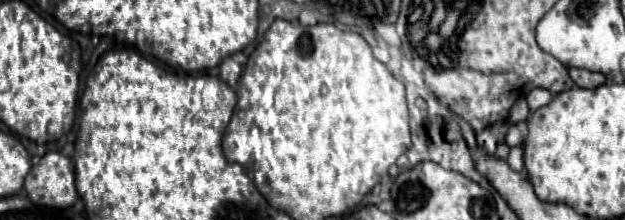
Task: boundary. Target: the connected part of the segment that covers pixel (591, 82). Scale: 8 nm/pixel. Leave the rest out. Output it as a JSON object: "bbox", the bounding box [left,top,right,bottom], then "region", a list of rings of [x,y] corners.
{"bbox":[569,68,607,88],"region":[[[571,68],[569,70],[569,76],[571,80],[579,86],[579,88],[597,88],[601,86],[607,78],[603,74],[597,74],[597,72],[589,72],[585,68]]]}

